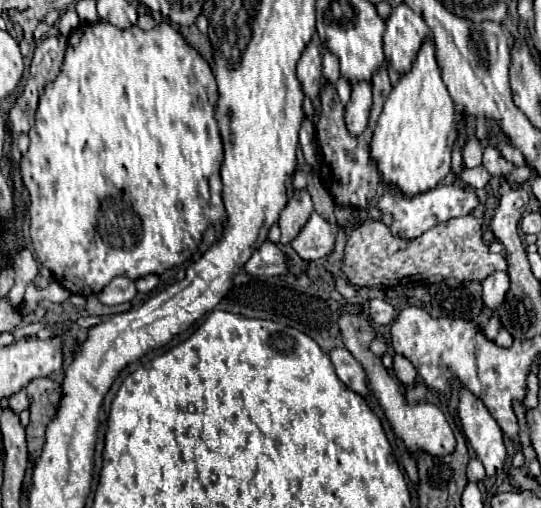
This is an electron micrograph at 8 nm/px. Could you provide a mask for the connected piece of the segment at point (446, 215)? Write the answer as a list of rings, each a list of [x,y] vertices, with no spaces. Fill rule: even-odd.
[[[442,183],[430,191],[418,193],[414,197],[406,197],[400,191],[384,191],[378,199],[378,211],[382,215],[380,221],[384,221],[388,225],[390,233],[394,237],[404,237],[404,239],[416,239],[438,223],[472,213],[478,205],[480,205],[478,195],[470,187],[448,185],[448,183]]]

